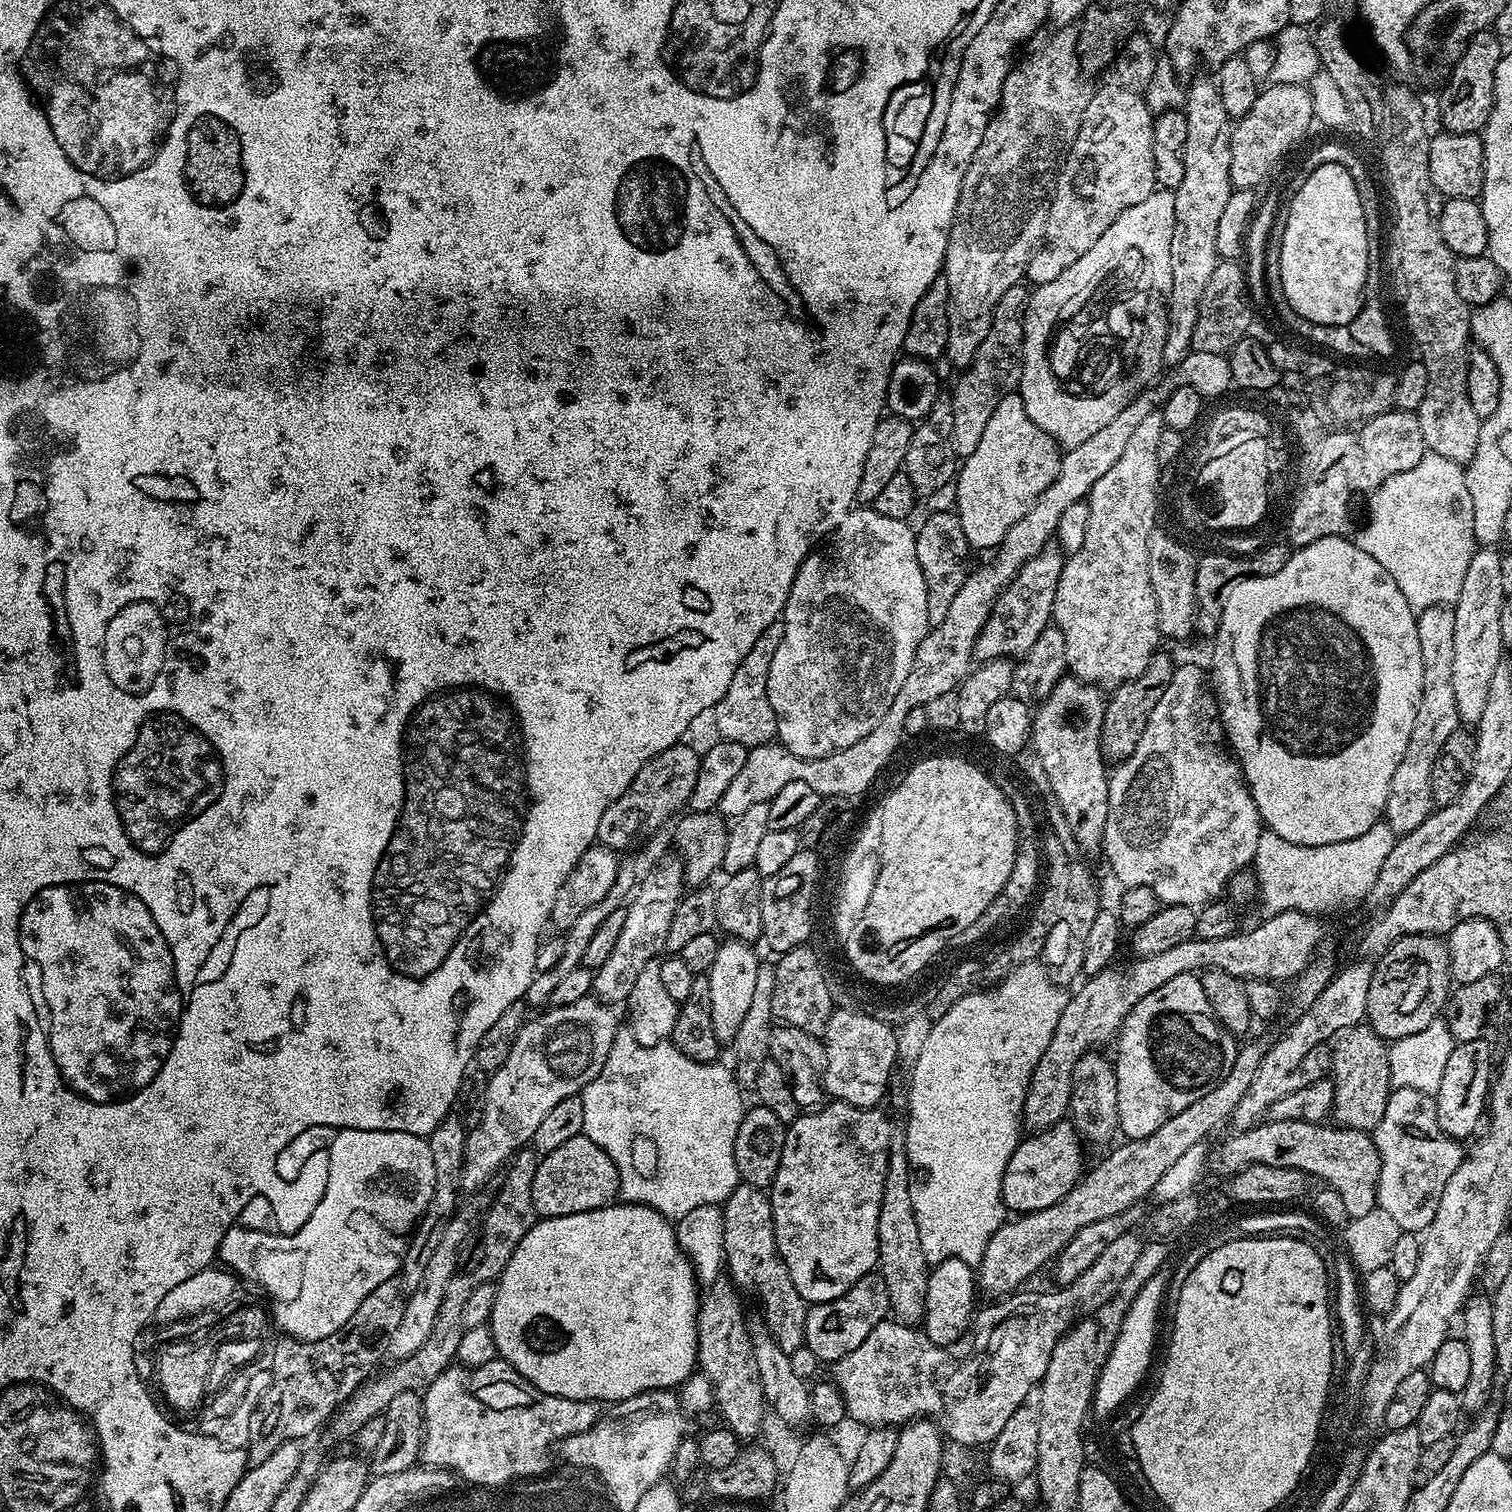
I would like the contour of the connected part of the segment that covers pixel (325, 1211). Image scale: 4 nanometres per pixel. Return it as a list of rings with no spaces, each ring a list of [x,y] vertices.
[[[344,1128],[335,1133],[336,1136],[332,1140],[332,1146],[328,1148],[328,1178],[334,1182],[334,1186],[330,1186],[322,1194],[322,1202],[318,1202],[318,1206],[314,1210],[314,1214],[310,1214],[310,1218],[306,1218],[306,1222],[302,1227],[293,1232],[287,1240],[283,1242],[256,1242],[253,1248],[248,1248],[244,1252],[243,1268],[247,1273],[251,1274],[254,1279],[265,1290],[270,1297],[270,1307],[274,1317],[274,1324],[277,1329],[280,1328],[285,1337],[294,1340],[321,1340],[322,1338],[330,1338],[332,1332],[342,1330],[342,1326],[346,1326],[346,1322],[350,1322],[350,1318],[354,1318],[354,1310],[358,1310],[358,1306],[362,1306],[362,1302],[370,1294],[370,1290],[378,1290],[378,1286],[382,1286],[382,1282],[393,1279],[399,1273],[404,1255],[408,1249],[409,1239],[420,1222],[421,1216],[424,1215],[426,1206],[430,1206],[430,1198],[434,1198],[434,1158],[430,1155],[430,1146],[427,1139],[414,1134],[406,1134],[405,1132],[387,1132],[386,1130],[358,1130],[357,1128]]]

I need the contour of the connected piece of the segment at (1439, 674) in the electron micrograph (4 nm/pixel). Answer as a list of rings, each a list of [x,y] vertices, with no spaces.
[[[1439,604],[1419,613],[1418,646],[1422,646],[1422,702],[1414,730],[1410,730],[1410,746],[1390,778],[1390,794],[1384,807],[1383,819],[1393,832],[1403,834],[1414,830],[1434,809],[1432,802],[1432,771],[1434,762],[1450,734],[1461,727],[1458,702],[1454,702],[1454,614],[1452,608]]]

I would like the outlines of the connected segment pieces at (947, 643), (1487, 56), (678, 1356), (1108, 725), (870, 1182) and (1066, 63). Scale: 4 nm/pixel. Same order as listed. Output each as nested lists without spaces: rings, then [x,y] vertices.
[[[1158,384],[1137,392],[1136,397],[1110,423],[1098,430],[1098,434],[1086,438],[1082,446],[1069,448],[1061,455],[1058,478],[1054,478],[1054,482],[1046,486],[1046,490],[1040,495],[1040,501],[1028,511],[1026,518],[1010,526],[1006,538],[995,549],[996,557],[989,564],[984,564],[981,568],[973,567],[969,571],[966,582],[962,582],[962,590],[958,590],[954,603],[946,613],[946,618],[942,618],[942,622],[934,625],[922,638],[916,651],[914,666],[910,666],[910,674],[906,674],[906,682],[902,682],[902,690],[894,694],[890,710],[882,714],[882,722],[878,722],[878,726],[874,726],[874,730],[870,730],[866,738],[854,742],[854,746],[846,746],[828,756],[813,760],[803,760],[779,742],[749,748],[746,766],[742,766],[742,771],[734,777],[734,782],[730,782],[726,794],[722,794],[718,809],[720,815],[735,818],[746,814],[752,804],[771,800],[774,794],[778,794],[778,790],[782,790],[782,786],[786,786],[786,782],[799,780],[814,786],[821,798],[857,798],[856,796],[862,795],[875,782],[876,775],[887,766],[888,759],[895,754],[900,740],[905,739],[903,727],[906,714],[914,707],[924,706],[926,702],[930,702],[930,698],[938,698],[941,694],[955,692],[959,688],[973,667],[976,639],[980,637],[982,626],[986,626],[1000,593],[1016,577],[1020,567],[1031,556],[1037,556],[1050,538],[1055,537],[1058,518],[1062,518],[1066,506],[1074,506],[1074,502],[1087,497],[1094,482],[1098,482],[1098,478],[1102,478],[1102,474],[1106,474],[1106,470],[1110,470],[1110,466],[1118,462],[1122,449],[1126,447],[1130,434],[1134,434],[1138,422],[1142,422],[1146,414],[1157,411],[1158,406],[1163,405],[1170,388],[1169,385]]]
[[[1485,30],[1470,38],[1462,58],[1458,58],[1442,88],[1440,120],[1444,123],[1441,124],[1443,131],[1454,134],[1483,133],[1494,102],[1494,70],[1505,51],[1505,45],[1495,31]]]
[[[613,1202],[605,1208],[590,1210],[582,1214],[569,1216],[549,1216],[541,1219],[514,1250],[514,1258],[504,1267],[504,1273],[496,1284],[496,1297],[490,1327],[499,1359],[504,1360],[511,1368],[518,1370],[538,1390],[571,1400],[595,1400],[597,1402],[619,1402],[628,1400],[643,1392],[655,1388],[675,1389],[691,1376],[697,1367],[696,1359],[696,1315],[700,1309],[701,1293],[698,1289],[696,1272],[686,1253],[676,1241],[675,1227],[668,1217],[656,1212],[646,1204],[629,1204]]]
[[[1158,650],[1152,655],[1152,661],[1146,666],[1146,670],[1138,674],[1138,678],[1111,689],[1104,706],[1100,735],[1100,749],[1109,765],[1121,764],[1126,758],[1130,758],[1130,754],[1134,754],[1134,749],[1142,739],[1142,730],[1146,730],[1146,722],[1154,711],[1154,706],[1158,706],[1158,698],[1162,698],[1166,686],[1170,686],[1170,678],[1174,678],[1176,669],[1177,665],[1172,664],[1164,650]]]
[[[828,1102],[819,1110],[801,1114],[793,1124],[787,1125],[786,1142],[782,1146],[782,1162],[778,1162],[778,1174],[770,1189],[772,1221],[780,1257],[782,1262],[786,1262],[786,1270],[790,1270],[790,1282],[794,1282],[794,1290],[798,1290],[800,1297],[809,1305],[830,1302],[846,1294],[846,1290],[850,1290],[850,1286],[854,1286],[858,1278],[862,1278],[877,1267],[880,1258],[878,1254],[878,1210],[882,1206],[882,1182],[886,1178],[888,1169],[888,1148],[892,1144],[894,1135],[894,1129],[888,1125],[887,1118],[880,1111],[879,1107],[856,1108],[852,1104]]]
[[[1041,31],[1027,41],[1023,52],[1006,74],[1000,104],[988,121],[986,134],[982,134],[982,142],[966,170],[966,178],[962,178],[956,221],[952,223],[944,255],[942,275],[948,283],[948,341],[944,356],[956,370],[968,368],[970,362],[974,362],[978,346],[982,346],[986,334],[990,334],[994,306],[998,306],[1002,294],[1006,294],[1010,286],[1025,279],[1028,262],[1044,238],[1056,179],[1068,159],[1068,151],[1074,146],[1074,138],[1078,138],[1086,106],[1094,91],[1093,85],[1080,80],[1084,78],[1076,53],[1075,31]]]

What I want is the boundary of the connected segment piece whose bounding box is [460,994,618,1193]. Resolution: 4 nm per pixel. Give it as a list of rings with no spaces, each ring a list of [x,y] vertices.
[[[580,994],[566,1005],[552,1006],[533,1015],[536,1017],[533,1020],[531,1017],[520,1028],[518,1038],[510,1050],[510,1058],[502,1062],[497,1072],[489,1075],[486,1110],[482,1110],[482,1122],[478,1122],[478,1126],[474,1126],[466,1138],[466,1154],[460,1179],[460,1187],[465,1193],[478,1191],[496,1171],[499,1173],[521,1148],[531,1145],[534,1130],[538,1130],[538,1125],[541,1124],[542,1118],[546,1118],[546,1113],[558,1106],[562,1098],[581,1095],[591,1080],[598,1078],[602,1066],[606,1066],[610,1046],[618,1031],[616,1016],[612,1013],[615,1011],[603,1000],[597,1000],[595,995],[587,995]]]

